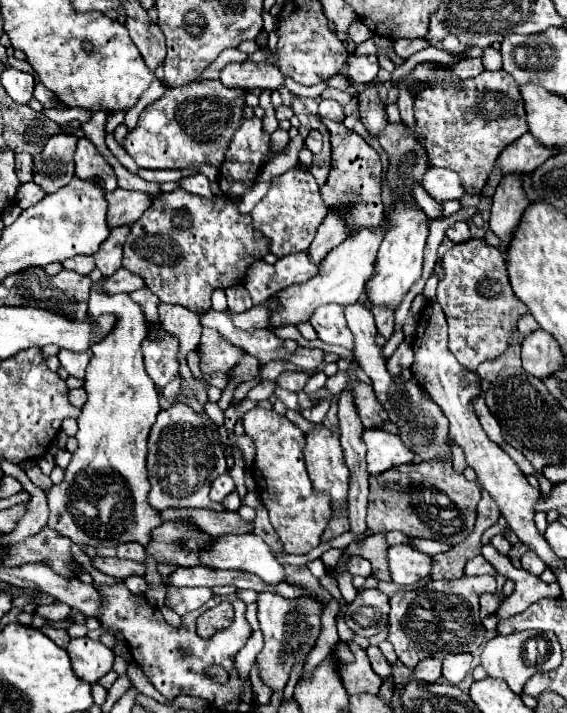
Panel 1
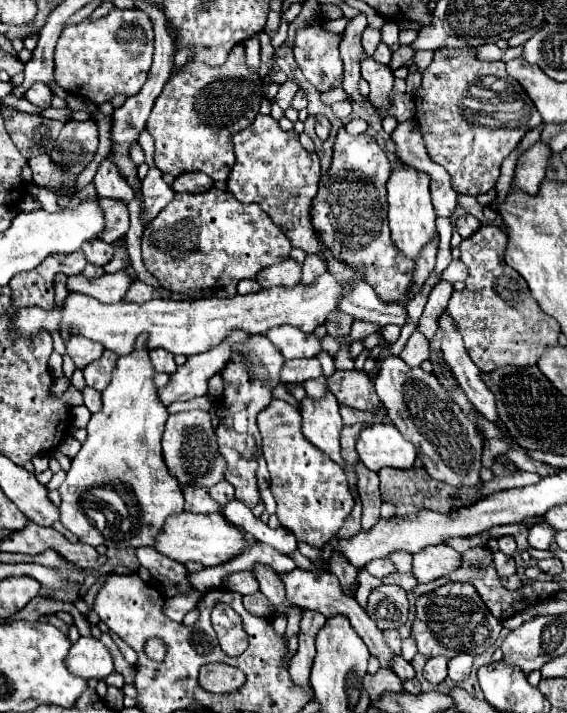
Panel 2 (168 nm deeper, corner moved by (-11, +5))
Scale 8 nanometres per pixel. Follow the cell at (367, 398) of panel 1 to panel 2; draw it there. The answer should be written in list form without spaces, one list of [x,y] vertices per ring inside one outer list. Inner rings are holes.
[[[335,371],[327,379],[327,385],[341,405],[359,411],[377,411],[381,407],[373,379],[365,371]]]

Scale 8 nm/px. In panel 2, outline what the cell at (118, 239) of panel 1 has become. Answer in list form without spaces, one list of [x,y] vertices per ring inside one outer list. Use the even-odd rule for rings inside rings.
[[[151,167],[147,177],[141,181],[141,191],[143,191],[143,213],[141,221],[153,219],[171,199],[173,199],[173,189],[163,181],[163,173],[157,167]]]

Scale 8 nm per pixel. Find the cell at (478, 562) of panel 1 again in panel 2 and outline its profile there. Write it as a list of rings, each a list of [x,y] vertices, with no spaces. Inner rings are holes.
[[[501,551],[493,553],[493,563],[495,563],[495,569],[497,569],[497,573],[501,577],[507,577],[507,575],[515,573],[515,561],[513,561],[513,557],[507,557]]]

